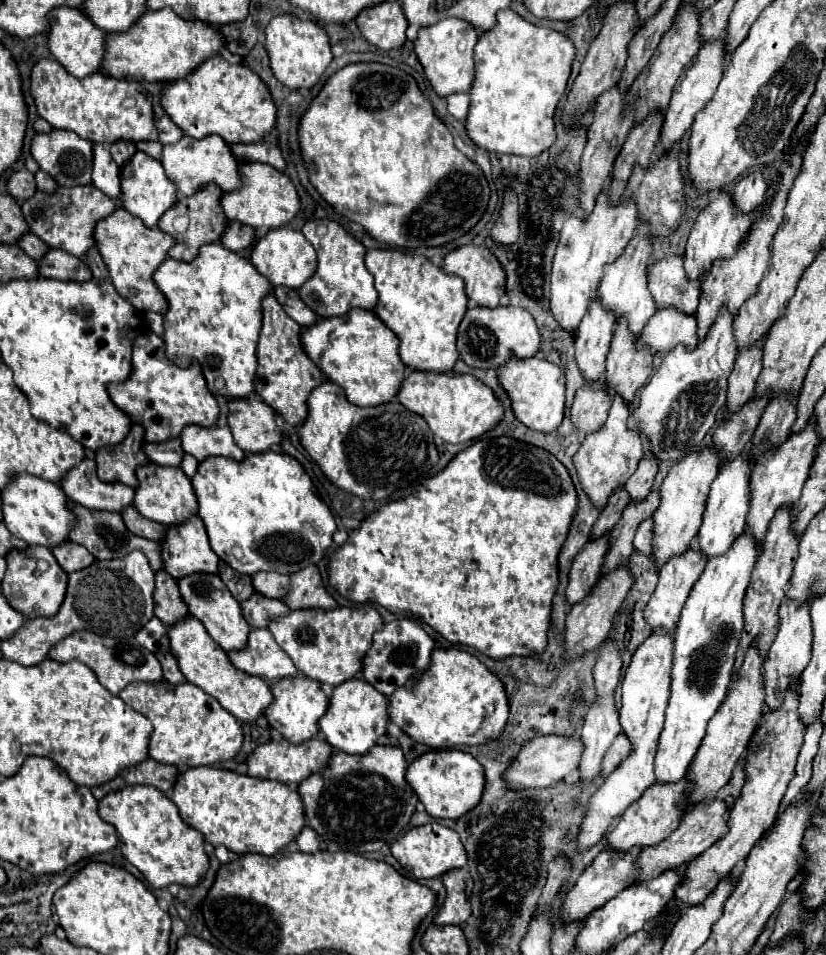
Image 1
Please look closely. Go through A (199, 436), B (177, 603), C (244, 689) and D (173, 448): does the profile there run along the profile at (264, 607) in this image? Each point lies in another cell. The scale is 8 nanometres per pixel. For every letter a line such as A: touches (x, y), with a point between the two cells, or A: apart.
A: apart
B: apart
C: apart
D: apart

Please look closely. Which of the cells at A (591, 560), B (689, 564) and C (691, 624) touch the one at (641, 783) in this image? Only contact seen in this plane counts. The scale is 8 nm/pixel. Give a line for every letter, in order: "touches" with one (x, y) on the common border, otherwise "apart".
A: apart
B: touches (663, 631)
C: touches (666, 708)

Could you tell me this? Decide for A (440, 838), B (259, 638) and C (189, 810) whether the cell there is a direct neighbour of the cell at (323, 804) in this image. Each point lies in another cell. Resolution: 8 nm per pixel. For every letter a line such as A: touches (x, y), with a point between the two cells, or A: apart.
A: touches (401, 836)
B: apart
C: touches (302, 805)

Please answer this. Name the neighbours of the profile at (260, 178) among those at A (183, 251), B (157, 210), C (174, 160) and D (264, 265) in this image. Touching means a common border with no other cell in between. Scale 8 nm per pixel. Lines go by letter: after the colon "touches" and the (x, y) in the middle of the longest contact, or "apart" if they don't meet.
A: touches (221, 208)
B: apart
C: touches (240, 181)
D: touches (276, 227)

